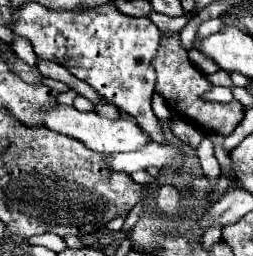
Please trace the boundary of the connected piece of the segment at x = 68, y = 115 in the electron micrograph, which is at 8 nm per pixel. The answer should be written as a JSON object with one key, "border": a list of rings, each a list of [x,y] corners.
{"border":[[[47,106],[45,110],[41,110],[41,118],[45,128],[77,138],[79,142],[83,142],[87,148],[95,150],[95,152],[103,152],[103,154],[113,154],[113,152],[131,152],[131,150],[139,150],[141,146],[149,144],[151,140],[147,138],[147,134],[137,126],[135,120],[131,118],[117,118],[117,120],[109,120],[103,118],[95,112],[79,112],[73,106]]]}

